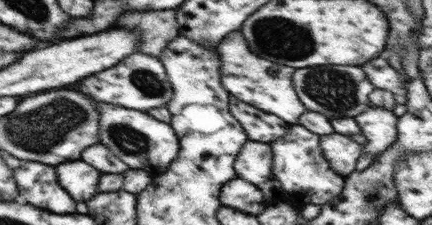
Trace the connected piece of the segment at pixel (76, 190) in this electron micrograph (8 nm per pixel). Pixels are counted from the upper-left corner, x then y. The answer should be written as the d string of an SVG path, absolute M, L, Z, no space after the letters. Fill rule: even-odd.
M73 160L55 167L61 187L75 199L75 201L87 201L97 193L97 183L101 173L87 165L84 161Z

